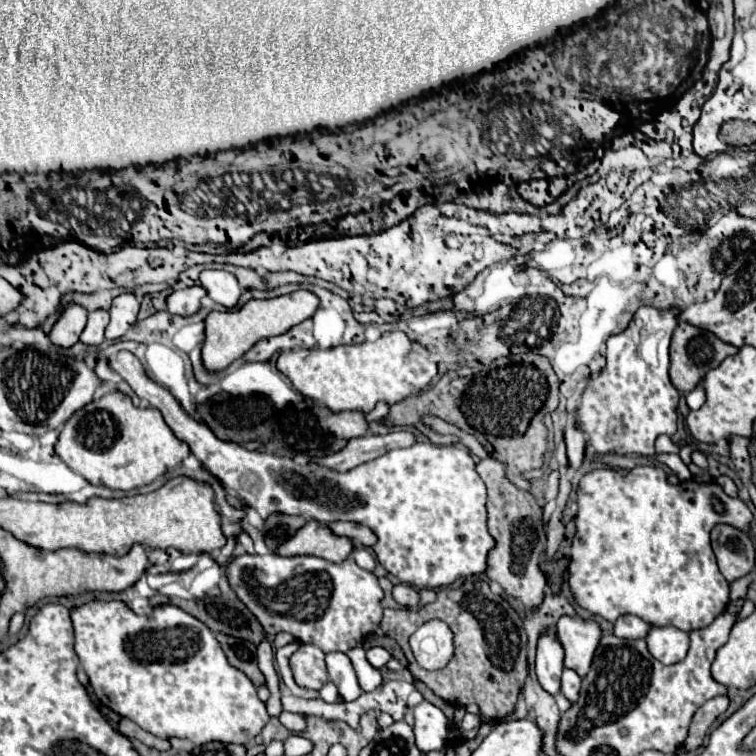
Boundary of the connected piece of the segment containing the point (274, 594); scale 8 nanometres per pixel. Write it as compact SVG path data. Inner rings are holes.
M241 553L227 565L225 571L231 587L235 589L237 597L249 607L249 611L257 617L269 637L277 635L279 631L287 631L303 643L313 643L323 653L331 651L349 651L355 645L361 645L363 639L377 631L379 621L383 619L383 589L379 587L377 577L371 571L357 567L355 559L349 557L341 563L333 563L313 555L295 555L283 557L277 553L267 555L251 555Z

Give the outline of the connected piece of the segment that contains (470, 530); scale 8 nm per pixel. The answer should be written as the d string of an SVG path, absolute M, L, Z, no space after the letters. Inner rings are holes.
M119 351L109 363L131 385L137 397L149 401L163 413L165 423L189 445L203 467L245 505L257 509L261 519L267 519L271 513L287 513L319 519L321 523L363 523L379 537L373 547L377 561L403 583L421 589L445 587L461 577L485 571L487 553L495 541L487 531L485 483L475 471L469 449L459 445L417 443L407 449L393 449L343 473L321 467L315 461L297 463L289 457L247 451L243 445L217 439L205 423L187 415L165 387L147 377L141 361L133 353Z

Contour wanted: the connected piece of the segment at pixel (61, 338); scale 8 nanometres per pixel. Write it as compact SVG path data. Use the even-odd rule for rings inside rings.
M79 303L65 305L61 317L51 329L51 341L59 347L71 347L79 341L79 333L87 323L87 309Z

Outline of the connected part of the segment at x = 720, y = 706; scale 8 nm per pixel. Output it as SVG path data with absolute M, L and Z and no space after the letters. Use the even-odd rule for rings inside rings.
M725 695L713 697L713 699L709 699L707 703L703 703L703 705L697 709L697 713L693 715L693 721L691 721L691 727L689 727L689 735L687 735L685 743L677 749L677 755L701 747L707 729L709 729L711 723L727 709L727 705L729 705L729 699L727 699Z

